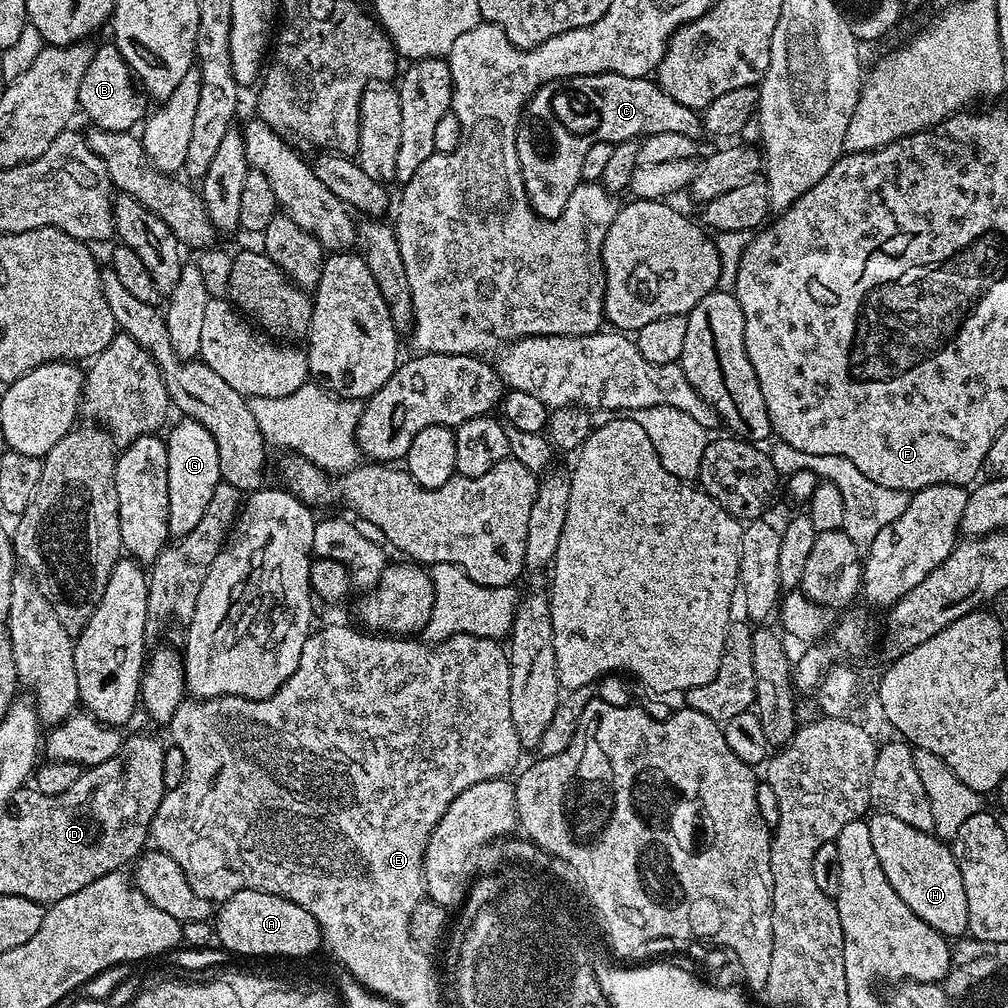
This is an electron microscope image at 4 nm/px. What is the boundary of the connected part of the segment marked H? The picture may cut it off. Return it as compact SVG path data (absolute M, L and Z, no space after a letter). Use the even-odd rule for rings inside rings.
M873 811L867 817L867 822L870 826L870 838L874 841L874 854L878 854L878 862L890 886L894 886L894 894L898 894L898 898L902 898L902 902L906 902L906 906L910 906L910 910L914 910L914 914L918 914L918 918L926 922L926 926L949 938L963 937L968 930L966 886L962 886L962 874L958 870L951 847L932 832L914 830L914 826L894 818L894 814Z

